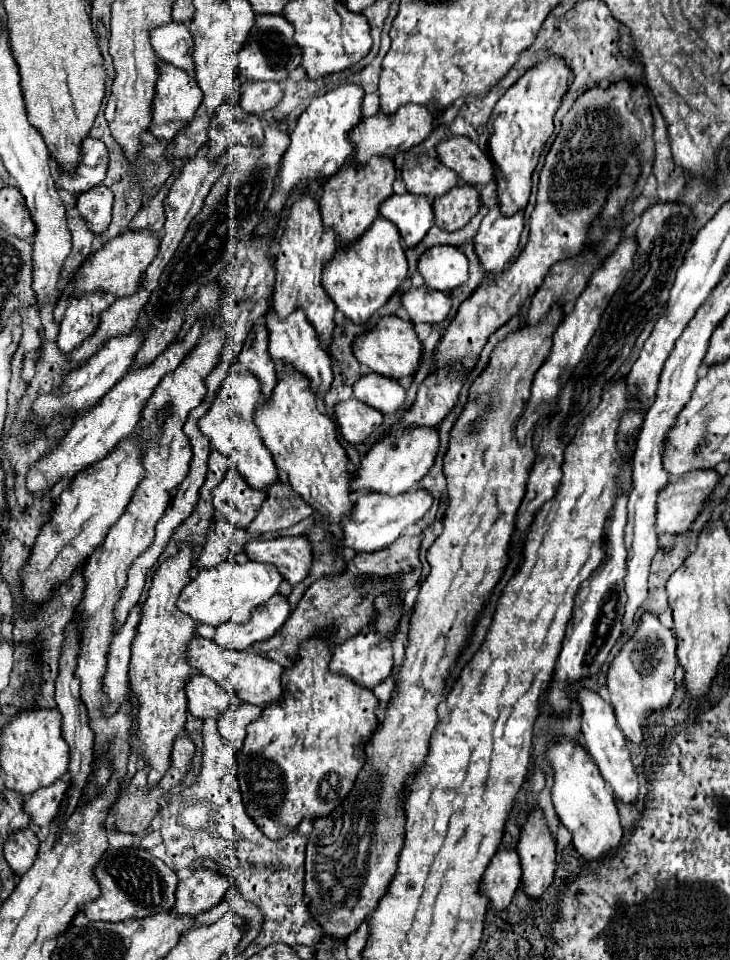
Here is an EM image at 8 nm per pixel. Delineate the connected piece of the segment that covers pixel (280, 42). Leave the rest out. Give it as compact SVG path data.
M258 15L256 17L256 23L250 31L250 37L248 41L244 43L242 51L238 53L238 59L240 59L240 79L244 81L242 83L242 95L240 95L240 105L246 113L254 113L254 115L262 115L264 111L270 111L274 109L280 101L282 101L282 87L274 81L282 81L290 71L294 71L298 65L300 65L300 47L296 45L296 41L292 39L292 23L284 17L284 15Z

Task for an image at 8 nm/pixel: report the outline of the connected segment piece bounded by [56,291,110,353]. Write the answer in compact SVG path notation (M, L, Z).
M92 291L78 297L72 297L70 307L64 313L60 323L60 333L56 345L64 353L72 353L86 337L90 337L100 321L100 313L106 311L110 303L106 301L104 291Z

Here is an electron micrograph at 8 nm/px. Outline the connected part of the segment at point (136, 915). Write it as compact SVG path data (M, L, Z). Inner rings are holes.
M124 847L118 851L108 849L96 867L96 879L100 881L102 895L84 907L90 921L126 921L168 913L174 909L176 887L180 883L172 867L142 847Z

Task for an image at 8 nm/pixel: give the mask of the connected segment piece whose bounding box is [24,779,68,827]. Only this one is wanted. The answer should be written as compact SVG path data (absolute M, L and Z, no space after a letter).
M60 779L46 789L38 789L24 801L24 811L30 815L34 825L46 827L58 815L58 805L66 789L68 789L68 781Z

